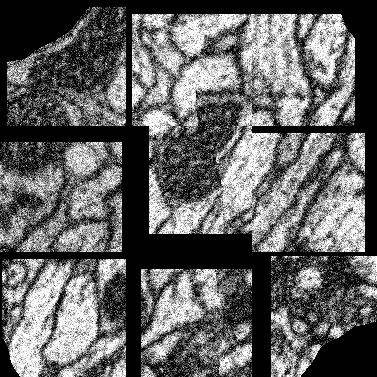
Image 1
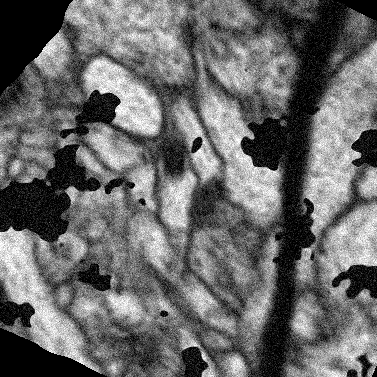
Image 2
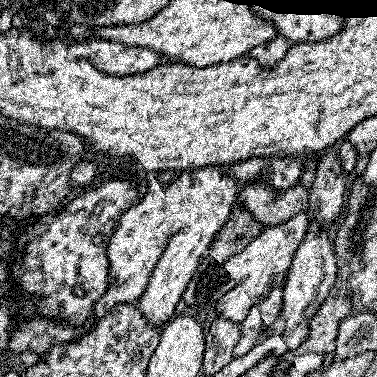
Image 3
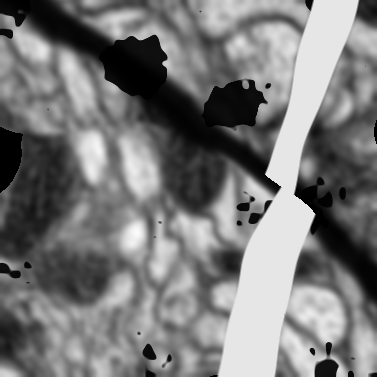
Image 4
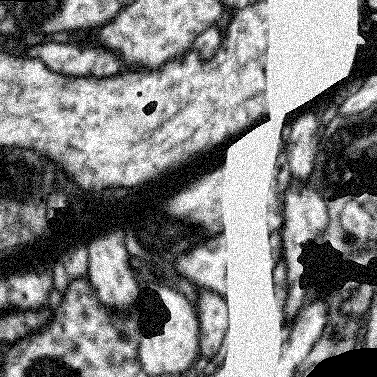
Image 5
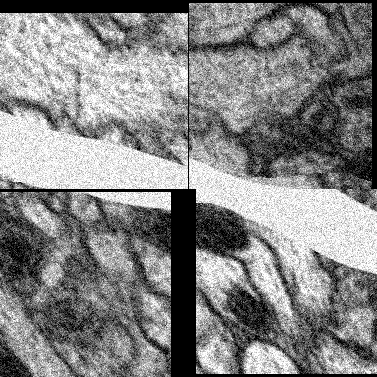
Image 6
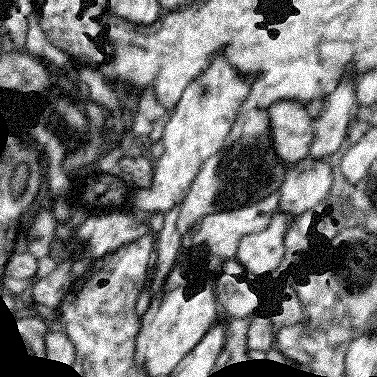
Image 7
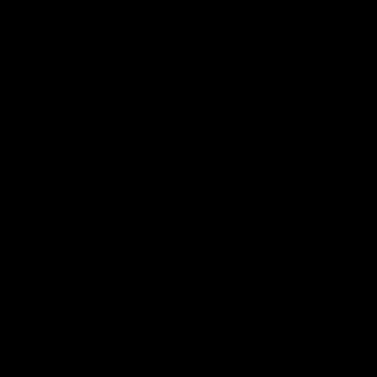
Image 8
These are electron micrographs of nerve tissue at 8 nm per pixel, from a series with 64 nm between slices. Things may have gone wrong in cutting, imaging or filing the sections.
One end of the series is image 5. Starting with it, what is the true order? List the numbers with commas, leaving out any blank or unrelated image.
5, 3, 2, 6, 7, 4, 1

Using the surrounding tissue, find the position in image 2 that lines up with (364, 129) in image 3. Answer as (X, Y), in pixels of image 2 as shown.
(238, 368)

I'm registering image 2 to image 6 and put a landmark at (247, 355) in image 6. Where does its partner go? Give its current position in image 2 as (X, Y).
(140, 132)

